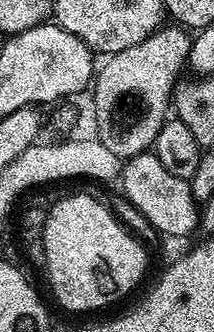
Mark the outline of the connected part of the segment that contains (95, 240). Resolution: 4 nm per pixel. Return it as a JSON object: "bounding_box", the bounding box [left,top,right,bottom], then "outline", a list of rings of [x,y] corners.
{"bounding_box":[43,193,146,313],"outline":[[[73,193],[70,197],[61,197],[53,206],[48,206],[45,214],[45,226],[43,227],[43,247],[45,248],[45,268],[44,276],[49,276],[49,285],[53,288],[53,297],[65,309],[70,309],[73,313],[89,313],[92,309],[105,309],[108,305],[113,305],[116,301],[121,301],[137,284],[141,281],[141,276],[145,273],[145,250],[146,246],[132,232],[129,231],[111,212],[110,206],[101,201],[96,201],[89,193]]]}

